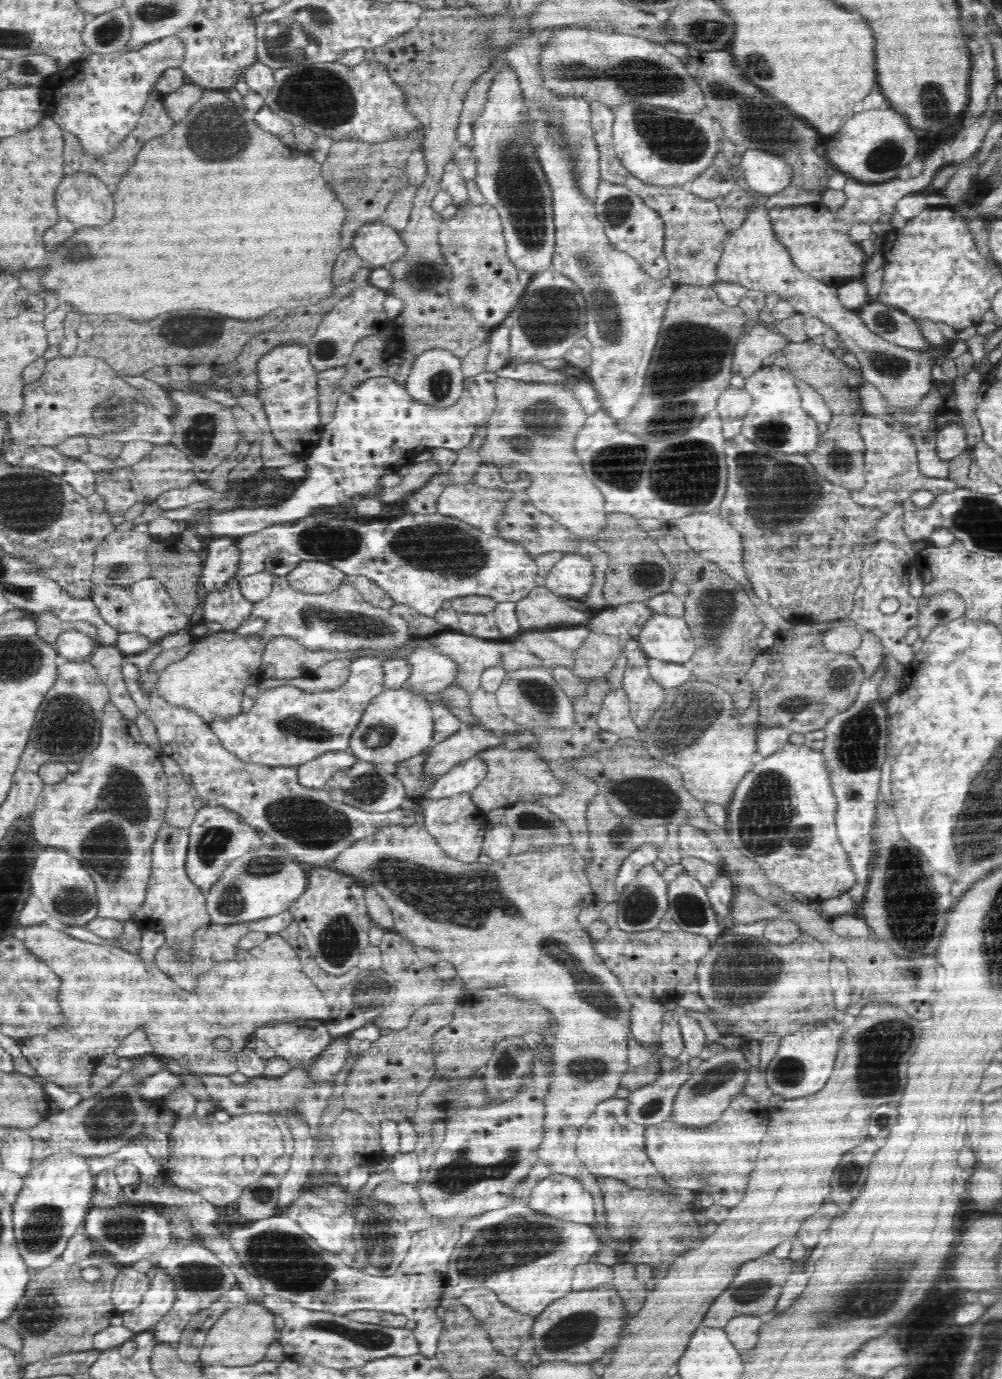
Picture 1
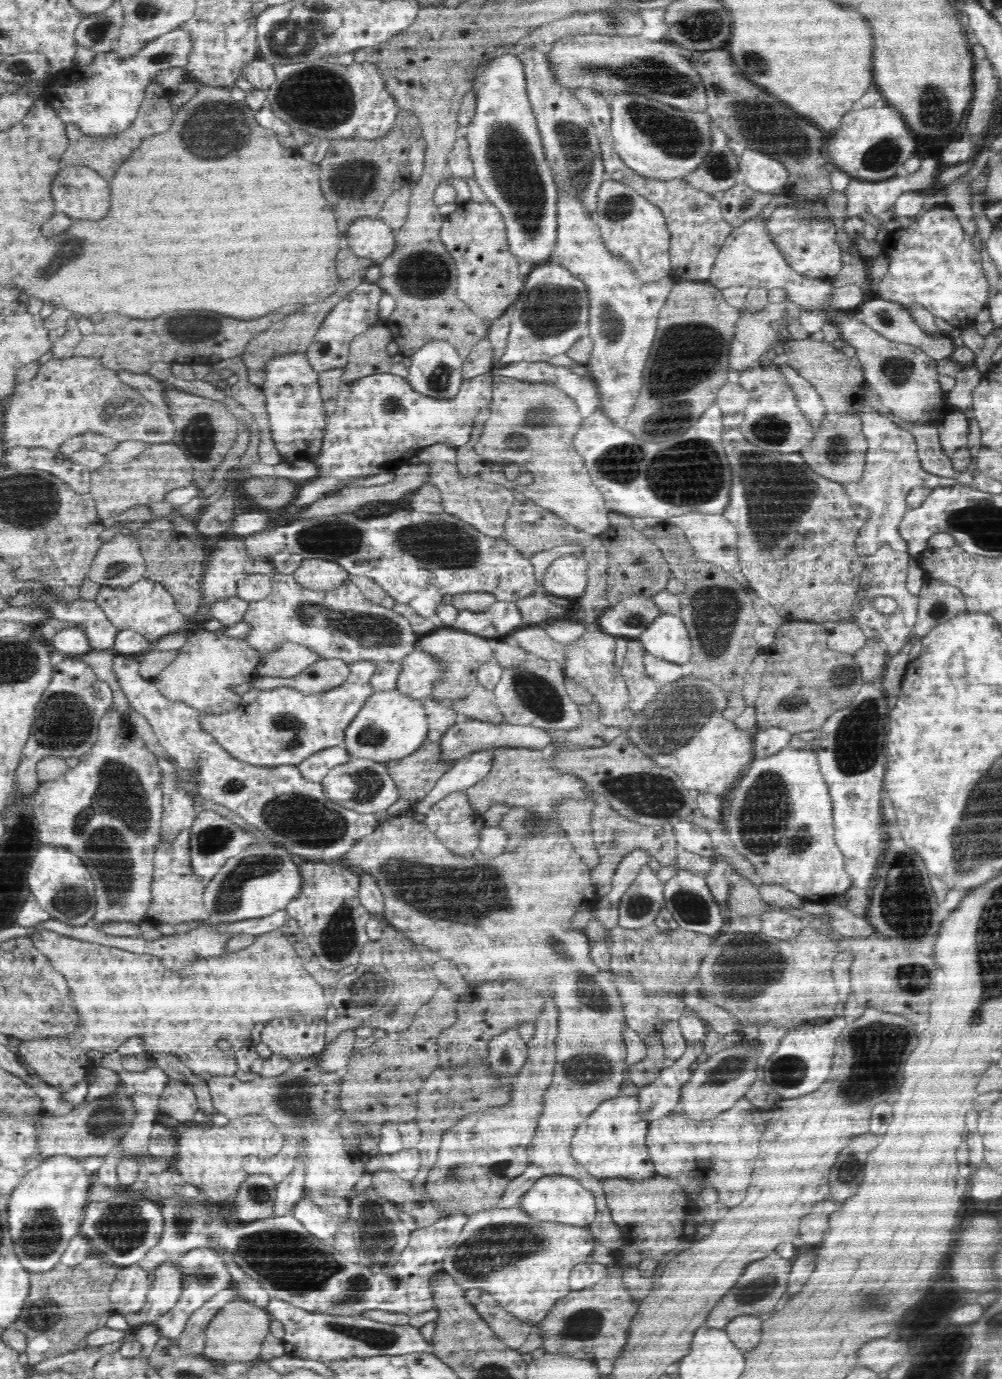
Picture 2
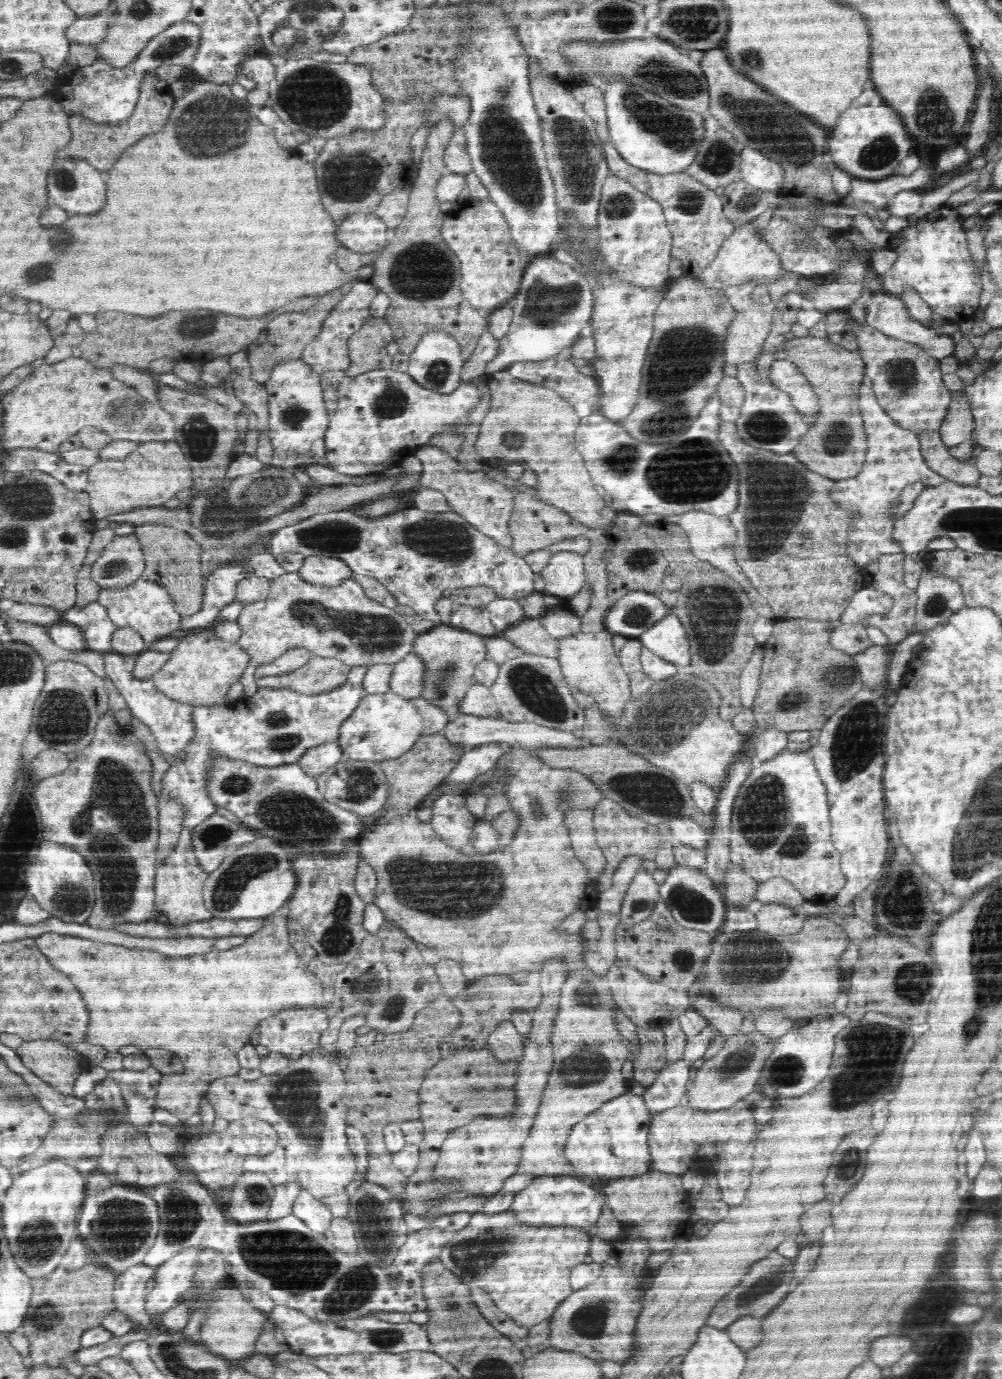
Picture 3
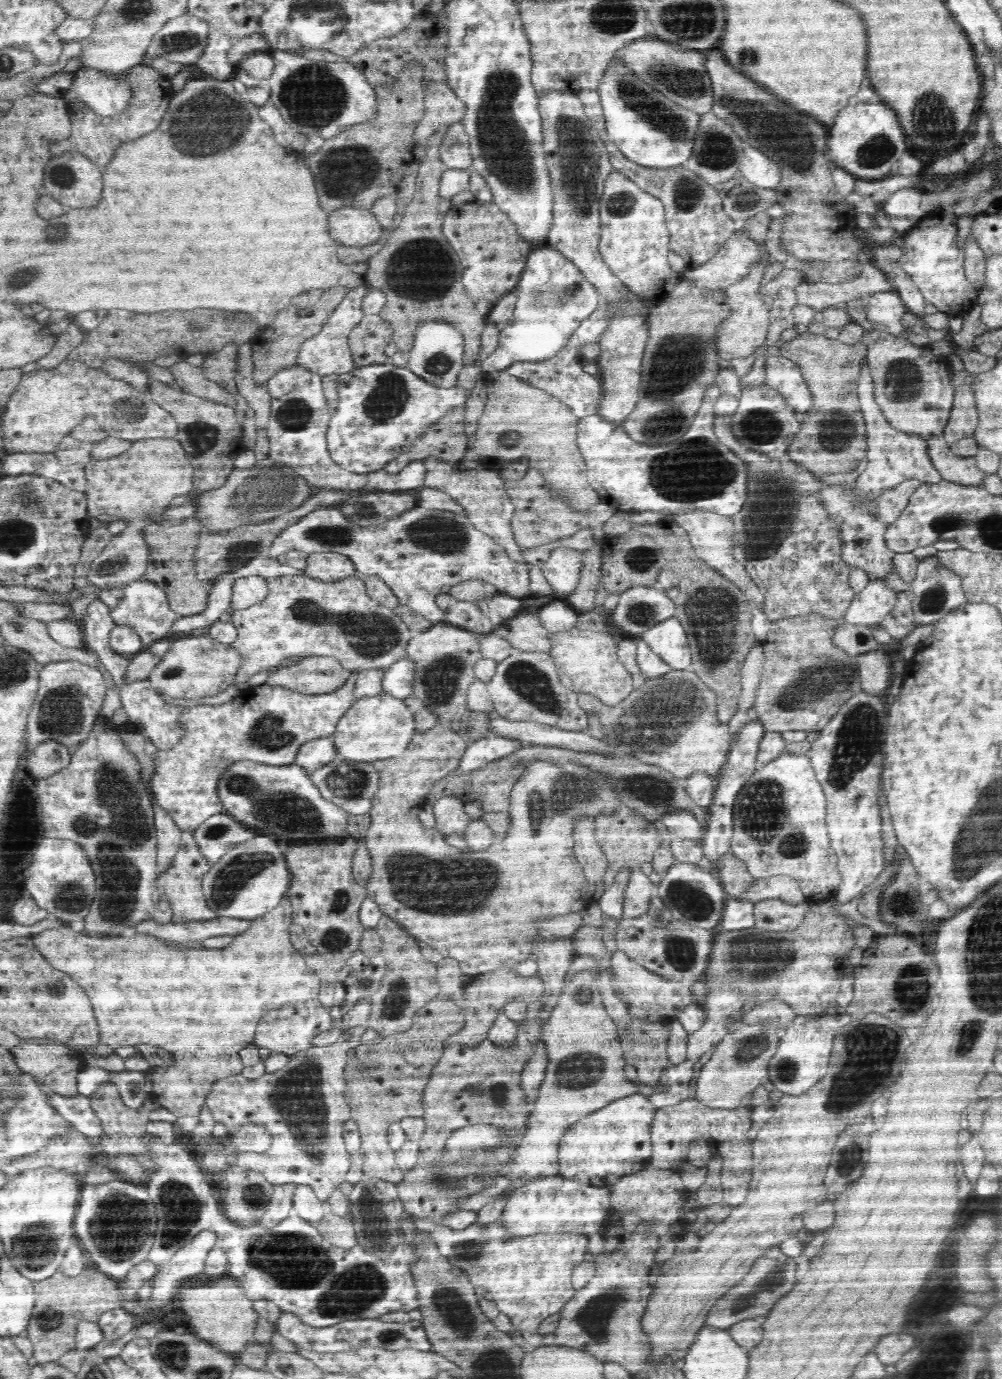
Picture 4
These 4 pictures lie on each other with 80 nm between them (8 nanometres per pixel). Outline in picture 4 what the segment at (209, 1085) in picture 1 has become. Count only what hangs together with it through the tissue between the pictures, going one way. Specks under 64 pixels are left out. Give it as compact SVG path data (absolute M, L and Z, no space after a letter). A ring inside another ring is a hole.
M360 1038L336 1042L326 1047L312 1046L306 1050L297 1052L289 1057L288 1064L276 1072L263 1074L256 1080L250 1080L236 1074L228 1078L217 1080L206 1098L206 1104L210 1112L214 1114L216 1122L224 1122L228 1130L234 1130L246 1122L254 1124L266 1124L268 1132L272 1134L272 1148L264 1153L240 1152L238 1154L238 1166L248 1168L251 1171L258 1171L272 1184L308 1184L320 1200L327 1200L334 1190L340 1189L342 1182L346 1181L346 1174L350 1170L350 1156L344 1148L344 1122L350 1118L350 1108L344 1100L346 1082L342 1078L348 1050L356 1048L360 1044Z

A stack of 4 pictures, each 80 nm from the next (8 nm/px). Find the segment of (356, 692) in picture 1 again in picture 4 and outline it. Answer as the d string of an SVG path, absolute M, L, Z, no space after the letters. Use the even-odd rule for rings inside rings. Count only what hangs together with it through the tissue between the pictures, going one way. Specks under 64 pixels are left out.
M353 672L346 684L338 690L329 693L316 693L308 695L299 693L282 686L248 687L241 690L232 701L220 706L192 706L184 709L178 723L184 727L184 736L174 748L168 750L156 750L156 772L151 780L150 788L152 796L164 810L172 815L172 820L183 831L196 830L210 816L221 813L223 804L217 795L218 782L224 776L225 770L236 761L249 760L260 764L282 766L292 764L296 760L302 744L316 738L332 737L338 721L357 702L354 690L359 674Z

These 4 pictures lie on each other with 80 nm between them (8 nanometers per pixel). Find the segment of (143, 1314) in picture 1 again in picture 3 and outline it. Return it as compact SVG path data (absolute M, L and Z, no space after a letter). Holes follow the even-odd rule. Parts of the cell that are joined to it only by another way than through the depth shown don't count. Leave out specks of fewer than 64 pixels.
M186 1248L158 1266L152 1278L156 1286L145 1298L148 1316L159 1318L188 1294L188 1290L193 1287L198 1250L200 1248Z

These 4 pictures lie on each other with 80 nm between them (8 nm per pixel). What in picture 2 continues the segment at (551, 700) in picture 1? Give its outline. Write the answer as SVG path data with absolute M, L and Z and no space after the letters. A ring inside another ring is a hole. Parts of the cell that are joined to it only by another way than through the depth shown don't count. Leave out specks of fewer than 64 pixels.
M533 658L534 662L528 660L528 662L504 669L502 678L493 690L504 720L514 725L534 726L554 734L572 730L582 724L580 708L568 696L565 689L562 664L552 660Z

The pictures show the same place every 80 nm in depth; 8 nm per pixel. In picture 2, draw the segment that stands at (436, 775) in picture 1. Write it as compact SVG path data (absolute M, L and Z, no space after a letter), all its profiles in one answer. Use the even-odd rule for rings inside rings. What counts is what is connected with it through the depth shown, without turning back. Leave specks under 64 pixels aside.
M460 717L456 724L450 726L450 730L441 738L441 760L450 762L458 760L478 750L490 748L498 749L503 747L526 747L541 749L544 752L549 750L548 744L553 742L554 735L548 730L534 726L520 726L502 722L502 724L490 724L481 720Z

